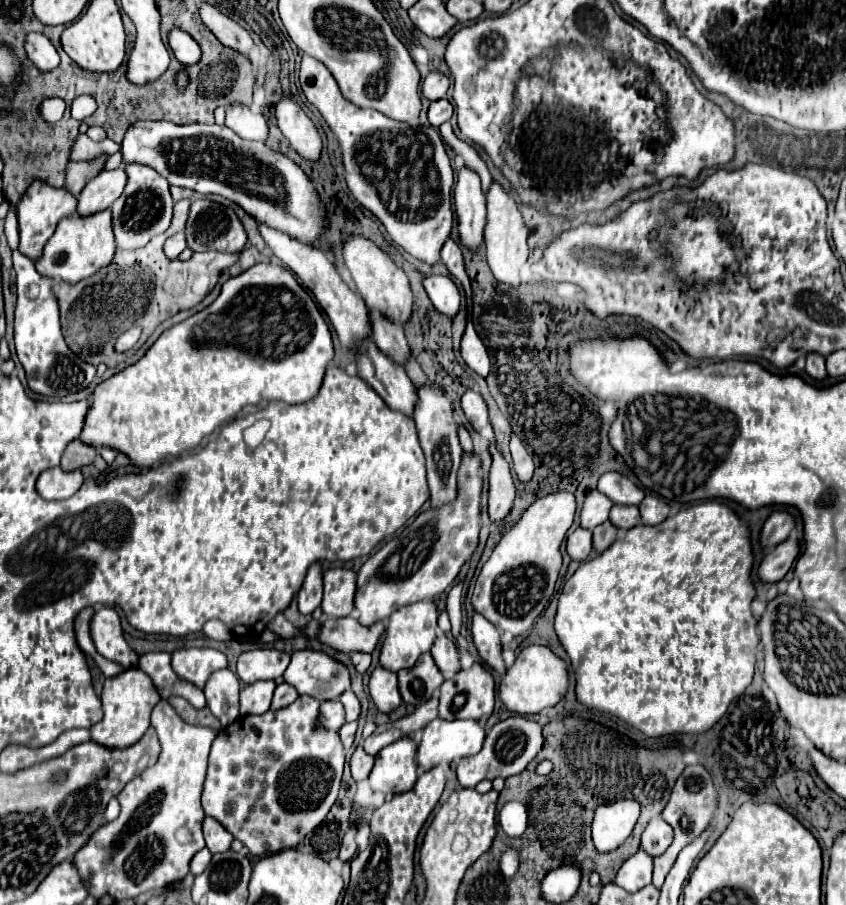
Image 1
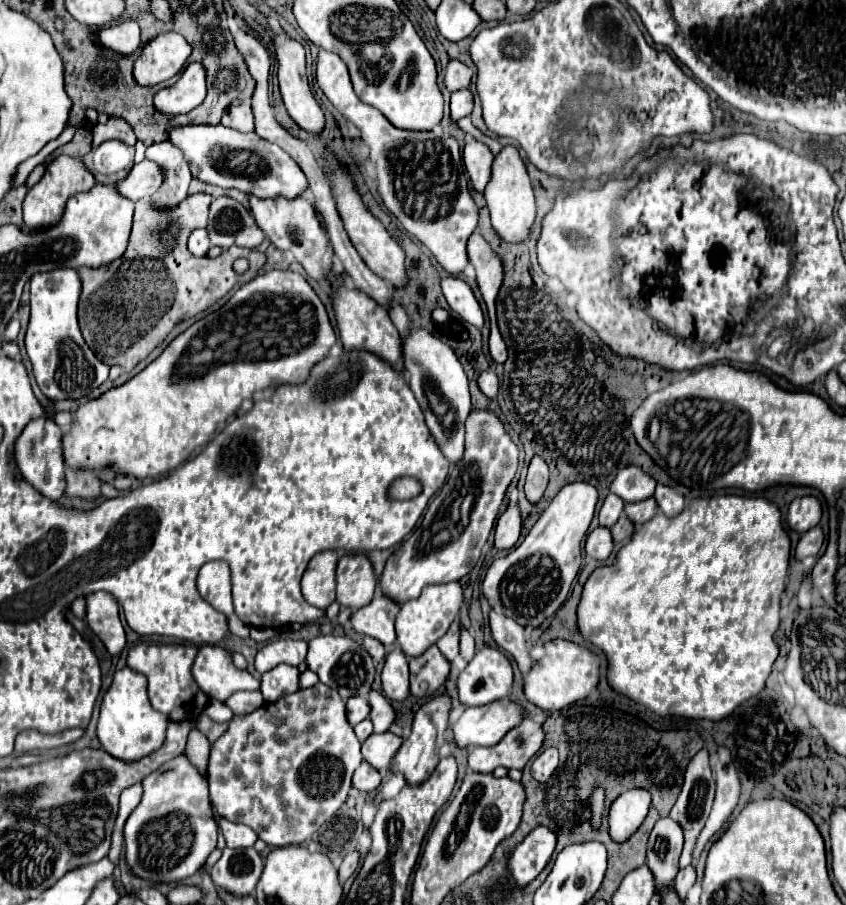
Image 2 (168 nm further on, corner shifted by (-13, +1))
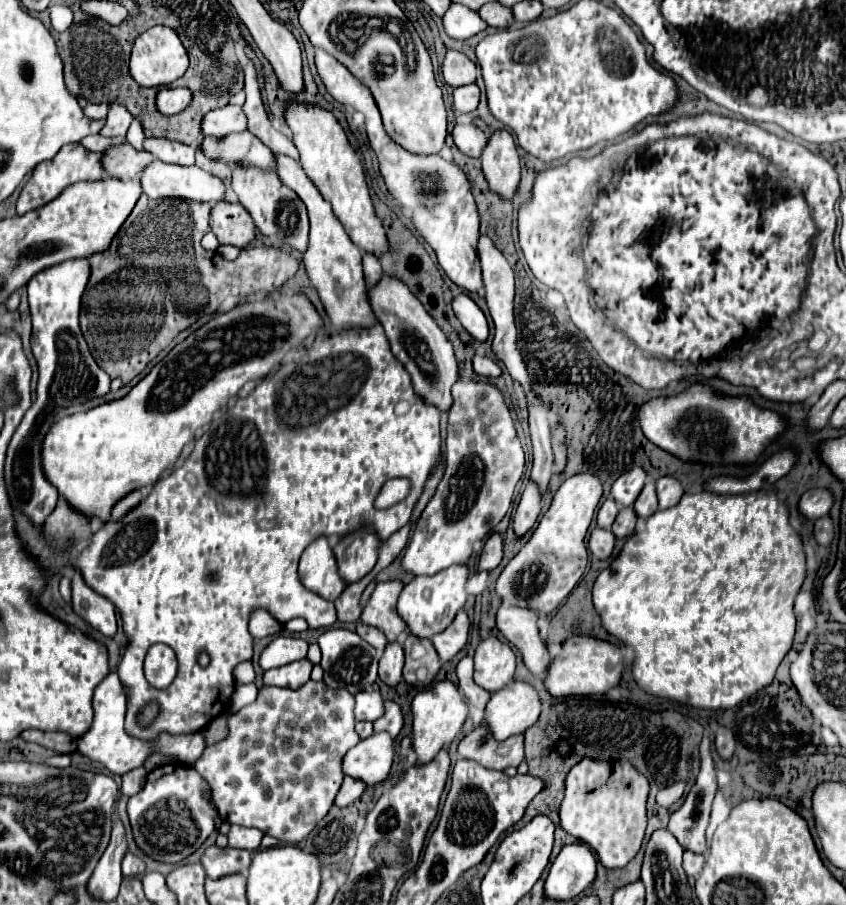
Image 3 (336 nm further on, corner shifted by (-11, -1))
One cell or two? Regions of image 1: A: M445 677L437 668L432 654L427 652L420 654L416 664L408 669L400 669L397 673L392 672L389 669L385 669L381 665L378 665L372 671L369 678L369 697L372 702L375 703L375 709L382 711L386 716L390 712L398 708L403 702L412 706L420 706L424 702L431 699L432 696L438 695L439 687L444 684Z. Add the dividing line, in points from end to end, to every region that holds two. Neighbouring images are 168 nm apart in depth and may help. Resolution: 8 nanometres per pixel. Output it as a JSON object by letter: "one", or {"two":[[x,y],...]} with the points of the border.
{"A":{"two":[[397,673],[397,688],[403,701]]}}

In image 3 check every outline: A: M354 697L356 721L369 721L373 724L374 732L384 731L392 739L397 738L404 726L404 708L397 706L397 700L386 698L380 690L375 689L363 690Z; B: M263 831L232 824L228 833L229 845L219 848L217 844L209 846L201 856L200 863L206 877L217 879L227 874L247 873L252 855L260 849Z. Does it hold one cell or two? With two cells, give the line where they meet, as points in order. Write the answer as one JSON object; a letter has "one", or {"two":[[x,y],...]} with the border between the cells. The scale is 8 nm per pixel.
{"A":{"two":[[385,697],[383,701],[384,712],[372,723]]},"B":{"two":[[228,846],[247,849],[252,854]]}}

